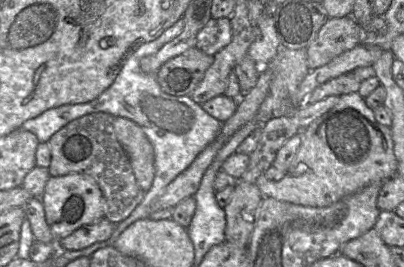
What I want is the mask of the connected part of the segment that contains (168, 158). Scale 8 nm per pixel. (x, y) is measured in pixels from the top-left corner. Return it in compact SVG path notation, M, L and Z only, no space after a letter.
M181 17L159 37L137 48L125 60L114 82L94 100L48 109L21 125L21 128L34 133L40 142L45 143L70 121L96 112L124 117L141 126L154 149L154 180L141 203L115 228L109 239L110 245L113 245L121 232L132 223L150 216L151 203L165 192L167 186L192 164L200 152L213 142L220 132L222 122L205 112L200 104L192 100L190 96L173 96L165 93L157 82L156 72L144 73L140 68L140 61L143 57L157 53L164 44L176 38L182 32L183 27L184 19Z

